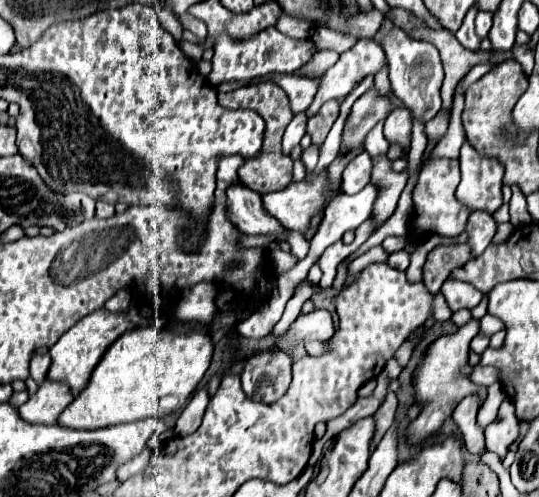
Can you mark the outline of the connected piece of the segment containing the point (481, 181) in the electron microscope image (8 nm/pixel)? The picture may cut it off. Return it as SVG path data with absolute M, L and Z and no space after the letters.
M466 134L460 149L460 165L462 181L456 189L458 201L466 203L474 211L482 209L494 213L502 205L504 165L498 159L486 157L472 149Z

